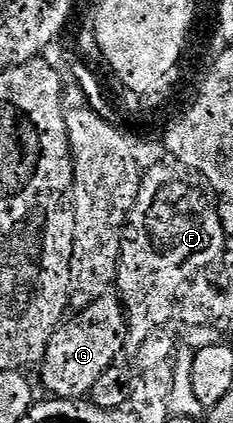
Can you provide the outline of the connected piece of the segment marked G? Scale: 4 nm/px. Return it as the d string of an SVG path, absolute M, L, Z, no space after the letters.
M117 294L102 295L92 305L71 314L48 341L40 370L42 387L47 396L55 399L85 400L96 381L119 362L122 350L128 347L126 310Z

